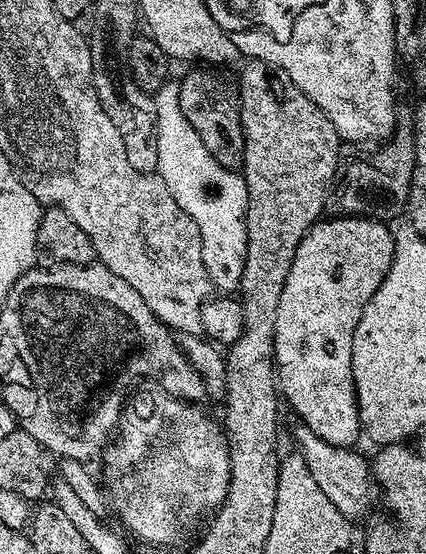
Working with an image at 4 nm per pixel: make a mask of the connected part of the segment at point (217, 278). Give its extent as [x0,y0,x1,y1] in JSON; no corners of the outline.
[155,82,249,294]

